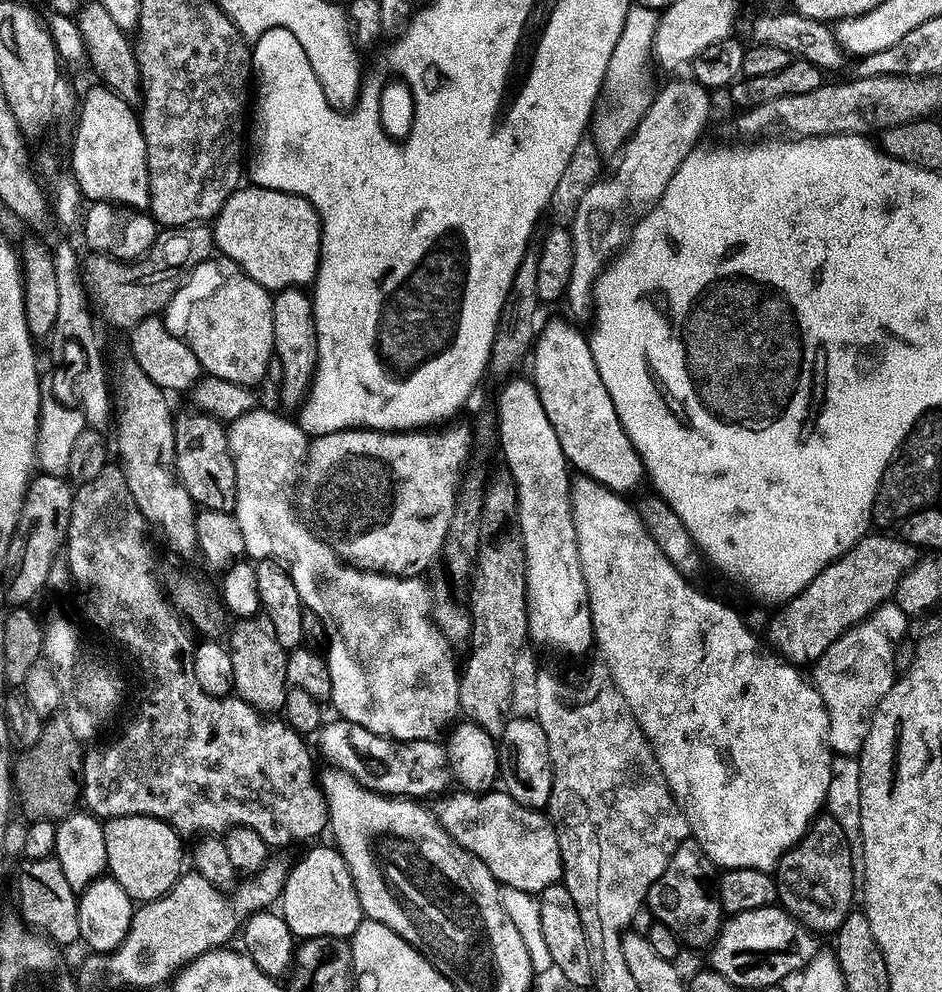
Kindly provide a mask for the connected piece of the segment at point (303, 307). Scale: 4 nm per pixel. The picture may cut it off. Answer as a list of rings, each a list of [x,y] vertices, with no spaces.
[[[288,288],[275,295],[272,309],[274,310],[274,356],[283,370],[280,398],[286,407],[296,410],[307,399],[312,380],[316,375],[318,342],[315,303],[307,291]]]

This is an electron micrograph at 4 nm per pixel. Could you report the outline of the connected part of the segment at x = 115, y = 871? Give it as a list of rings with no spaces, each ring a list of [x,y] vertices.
[[[127,816],[107,821],[104,833],[111,879],[118,881],[134,902],[146,905],[161,900],[185,875],[185,841],[166,822],[149,816]]]

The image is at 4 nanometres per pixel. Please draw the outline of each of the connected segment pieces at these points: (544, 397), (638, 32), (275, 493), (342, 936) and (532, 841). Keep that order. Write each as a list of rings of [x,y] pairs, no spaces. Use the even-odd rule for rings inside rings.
[[[552,320],[545,328],[543,325],[539,329],[530,355],[531,364],[530,380],[536,385],[546,416],[558,434],[569,465],[611,492],[629,494],[643,480],[645,483],[644,459],[626,434],[614,398],[610,398],[602,374],[598,374],[589,337],[585,333],[583,336],[574,325],[564,320]]]
[[[634,6],[626,18],[622,38],[618,38],[618,47],[614,49],[614,58],[610,58],[608,67],[606,92],[612,95],[612,109],[601,111],[594,120],[594,141],[604,154],[621,151],[622,142],[631,139],[653,102],[653,89],[648,89],[648,59],[651,61],[654,56],[653,44],[659,24],[660,16],[650,8]]]
[[[258,406],[255,410],[241,416],[240,419],[229,425],[228,441],[230,442],[231,454],[235,459],[235,473],[238,476],[238,502],[236,503],[235,518],[240,524],[240,529],[244,535],[245,548],[247,555],[256,562],[263,560],[273,560],[286,568],[296,585],[298,594],[305,609],[313,616],[321,620],[321,624],[329,632],[328,640],[330,642],[330,652],[326,654],[327,664],[331,672],[332,697],[331,705],[340,711],[337,712],[343,719],[354,722],[366,730],[370,730],[379,736],[385,736],[387,740],[401,740],[403,744],[418,742],[419,740],[436,740],[439,732],[447,733],[449,729],[457,723],[461,715],[460,710],[460,678],[461,669],[457,666],[456,660],[452,657],[453,645],[443,632],[440,631],[434,619],[434,600],[428,597],[428,592],[424,589],[424,580],[420,578],[401,578],[396,576],[387,576],[384,573],[367,572],[355,566],[347,566],[340,556],[324,540],[318,539],[315,532],[305,521],[298,517],[298,508],[295,504],[296,491],[303,479],[307,469],[308,454],[311,448],[311,439],[303,428],[296,423],[270,411],[264,410],[264,407]]]
[[[339,851],[316,852],[291,869],[282,897],[282,917],[296,938],[348,940],[365,922],[362,902],[348,864]]]
[[[464,790],[458,792],[457,796],[448,794],[435,801],[436,820],[444,827],[446,834],[450,834],[457,848],[463,848],[465,852],[470,852],[482,860],[499,885],[539,897],[541,892],[563,881],[564,863],[560,839],[556,827],[543,811],[519,805],[504,790],[492,790],[487,794],[469,794]]]

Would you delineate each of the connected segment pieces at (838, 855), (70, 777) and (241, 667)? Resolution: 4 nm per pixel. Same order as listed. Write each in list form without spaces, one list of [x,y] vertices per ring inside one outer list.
[[[824,814],[817,819],[814,827],[800,843],[795,844],[785,856],[780,859],[780,867],[775,869],[776,885],[780,895],[779,903],[799,922],[803,928],[816,933],[817,937],[831,937],[840,931],[846,918],[852,915],[854,905],[858,900],[854,890],[854,858],[852,857],[853,841],[838,826],[834,817]]]
[[[67,715],[53,716],[38,738],[38,746],[27,749],[14,764],[14,788],[28,807],[28,820],[59,822],[77,811],[82,800],[82,777],[86,748],[74,734]]]
[[[259,614],[255,618],[238,620],[229,649],[234,658],[235,695],[264,716],[279,715],[286,707],[290,685],[287,680],[289,651],[278,641],[271,618]]]

